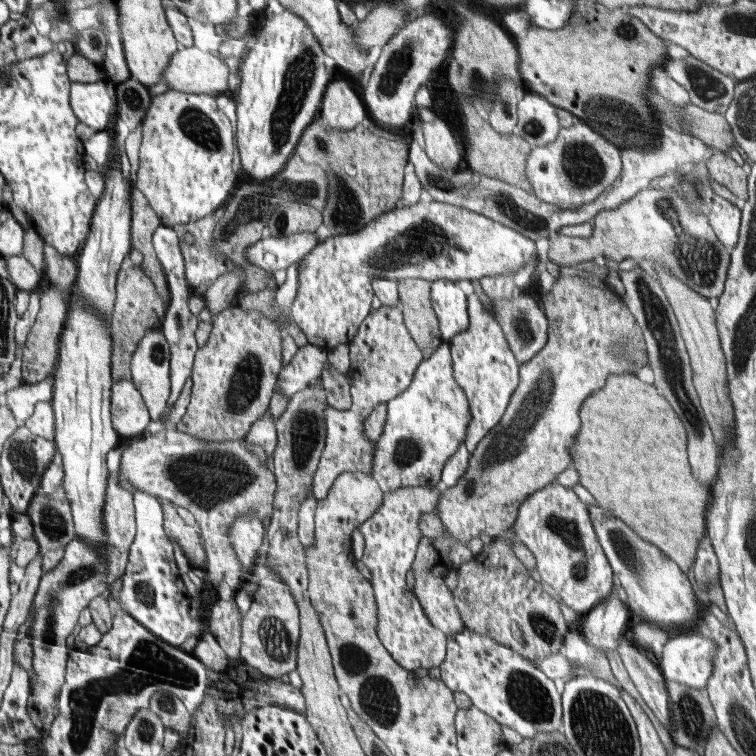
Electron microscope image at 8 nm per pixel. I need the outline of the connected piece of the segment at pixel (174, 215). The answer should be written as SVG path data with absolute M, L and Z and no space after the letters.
M168 90L151 98L150 107L142 119L142 141L139 148L139 168L136 186L147 198L148 204L168 227L190 224L224 207L236 188L236 174L232 170L236 139L234 126L218 108L216 100L206 94L190 94Z

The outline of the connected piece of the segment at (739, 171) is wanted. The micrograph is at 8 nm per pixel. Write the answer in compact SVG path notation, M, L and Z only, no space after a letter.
M715 151L712 157L706 162L710 170L710 176L716 182L726 186L740 202L748 198L747 174L742 166L738 165L727 153Z

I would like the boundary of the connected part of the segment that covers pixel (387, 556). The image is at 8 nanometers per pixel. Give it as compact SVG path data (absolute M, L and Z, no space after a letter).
M406 486L383 493L383 496L380 507L376 508L376 511L366 521L357 526L358 530L365 535L366 540L366 548L361 560L372 573L374 594L378 594L378 614L382 614L382 626L378 630L382 630L382 642L386 642L386 650L390 650L389 653L394 654L394 658L398 658L398 662L402 662L406 670L415 671L420 667L427 669L433 666L439 667L448 652L448 638L430 621L429 615L425 613L425 607L418 601L418 595L408 589L406 574L412 569L418 546L424 536L420 525L421 516L422 514L436 515L441 502L441 491L436 487Z

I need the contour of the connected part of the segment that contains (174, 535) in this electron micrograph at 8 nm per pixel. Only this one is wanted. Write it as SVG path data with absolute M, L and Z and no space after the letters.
M162 501L162 506L165 506L165 531L170 535L170 541L178 545L191 567L205 568L209 562L209 554L204 548L204 538L200 534L198 524L188 526L185 519L178 514L178 506L175 503Z

